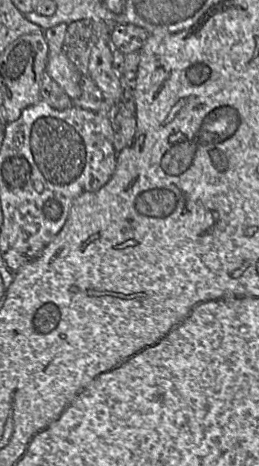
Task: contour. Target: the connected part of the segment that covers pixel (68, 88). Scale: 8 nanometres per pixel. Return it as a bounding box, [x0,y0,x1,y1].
[46,51,83,99]

